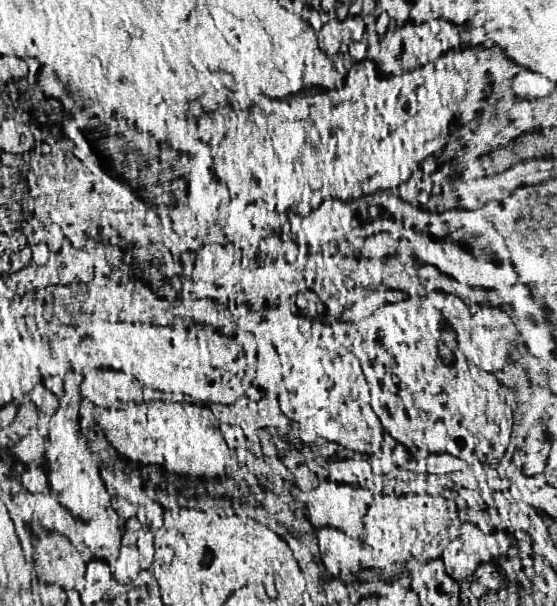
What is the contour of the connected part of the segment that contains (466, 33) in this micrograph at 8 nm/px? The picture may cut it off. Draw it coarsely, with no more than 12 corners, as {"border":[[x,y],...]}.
{"border":[[479,26],[465,28],[461,38],[467,46],[481,46],[485,30]]}

